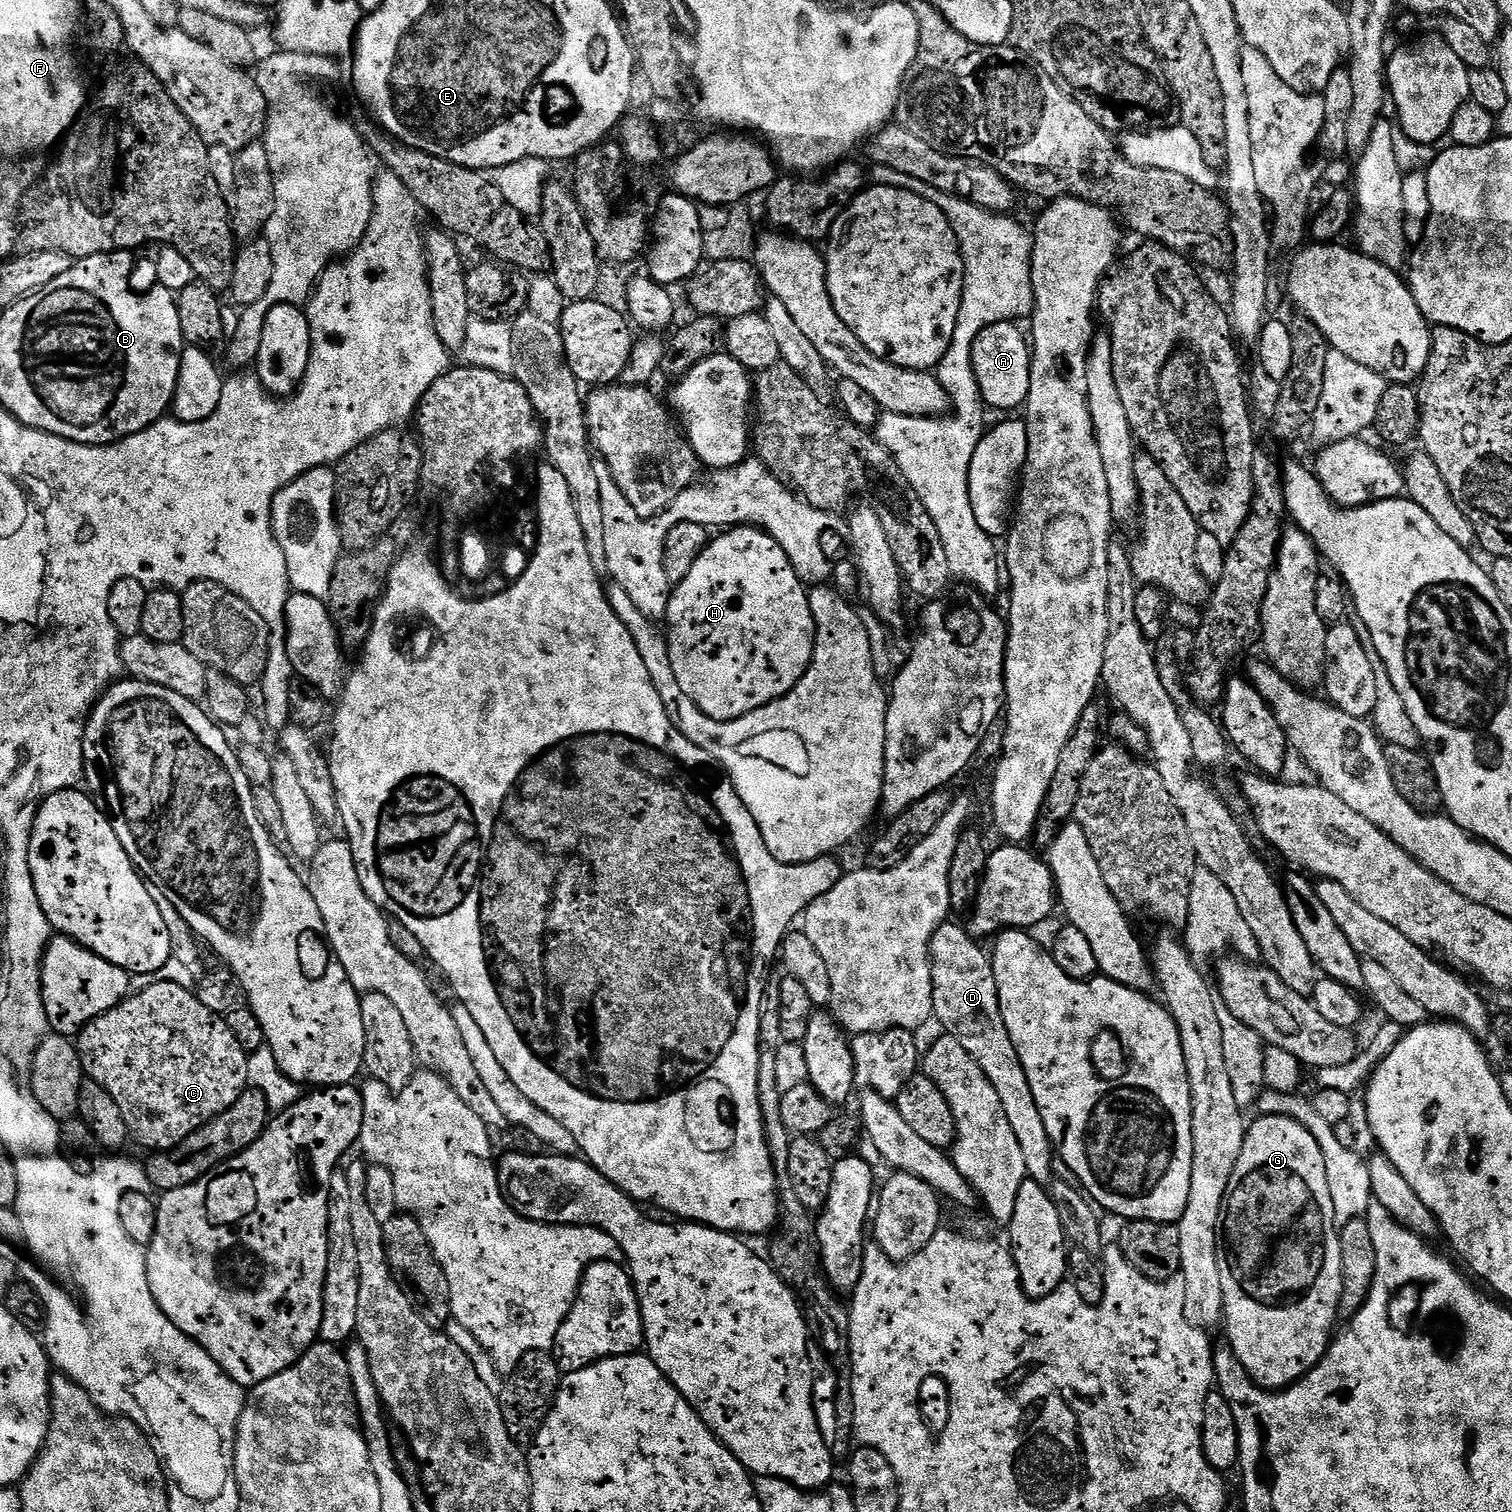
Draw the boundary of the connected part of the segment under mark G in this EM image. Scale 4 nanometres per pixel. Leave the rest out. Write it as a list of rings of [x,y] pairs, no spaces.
[[[1260,1116],[1251,1121],[1244,1133],[1242,1154],[1238,1158],[1238,1166],[1234,1166],[1232,1186],[1228,1189],[1228,1198],[1222,1213],[1222,1239],[1218,1254],[1218,1270],[1222,1274],[1222,1298],[1224,1299],[1223,1327],[1228,1327],[1227,1343],[1232,1353],[1242,1362],[1246,1374],[1259,1388],[1283,1390],[1296,1384],[1314,1366],[1318,1366],[1321,1358],[1328,1353],[1328,1346],[1334,1339],[1340,1315],[1340,1299],[1342,1298],[1342,1246],[1340,1245],[1340,1228],[1334,1214],[1334,1202],[1330,1202],[1330,1186],[1326,1182],[1326,1162],[1314,1134],[1306,1130],[1298,1122],[1285,1116]]]

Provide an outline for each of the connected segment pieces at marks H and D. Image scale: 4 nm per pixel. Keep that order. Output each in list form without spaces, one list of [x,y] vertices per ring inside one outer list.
[[[733,526],[721,531],[717,536],[720,536],[717,540],[716,537],[709,539],[706,550],[702,550],[702,554],[698,554],[698,562],[694,562],[694,566],[690,566],[690,574],[686,574],[686,578],[682,578],[682,582],[673,587],[672,597],[668,603],[666,635],[670,666],[674,666],[674,678],[678,678],[678,686],[682,686],[686,698],[693,700],[710,718],[733,720],[742,718],[778,698],[782,698],[799,682],[802,674],[806,674],[816,649],[816,623],[808,601],[809,589],[798,578],[794,566],[790,566],[790,558],[786,558],[786,550],[782,550],[782,546],[778,542],[774,542],[774,538],[770,534],[751,526]]]
[[[944,923],[931,939],[933,1017],[936,1022],[940,1022],[943,1027],[941,1029],[947,1035],[959,1039],[970,1056],[978,1062],[978,1066],[982,1067],[982,1072],[997,1091],[998,1098],[1002,1099],[1002,1108],[1006,1110],[1006,1118],[1018,1137],[1018,1147],[1022,1149],[1022,1159],[1026,1161],[1028,1179],[1045,1186],[1051,1185],[1054,1180],[1052,1139],[1050,1134],[1046,1134],[1046,1122],[1042,1122],[1038,1102],[1034,1102],[1030,1082],[1026,1080],[1021,1059],[1014,1049],[1005,1019],[1001,1016],[992,959],[965,927],[963,929],[952,923]]]

